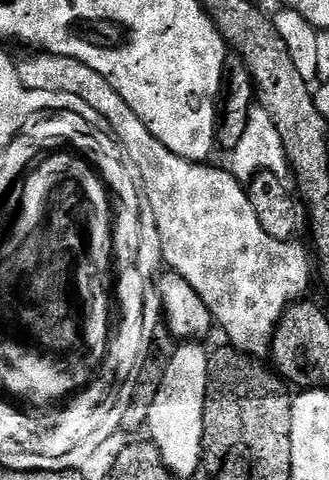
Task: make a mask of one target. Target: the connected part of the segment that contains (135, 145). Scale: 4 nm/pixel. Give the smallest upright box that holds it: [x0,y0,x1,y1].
[16,51,312,359]

